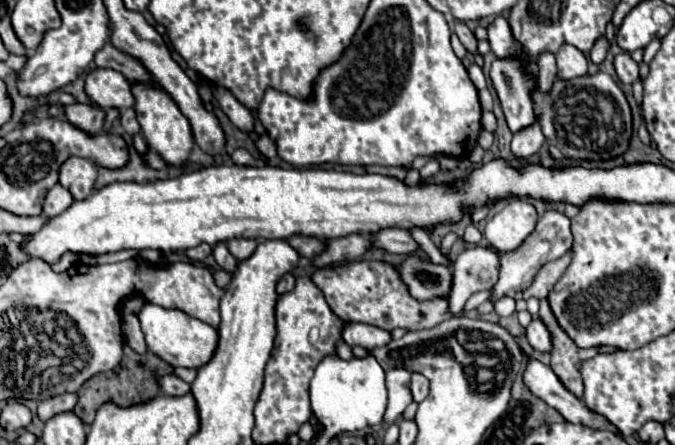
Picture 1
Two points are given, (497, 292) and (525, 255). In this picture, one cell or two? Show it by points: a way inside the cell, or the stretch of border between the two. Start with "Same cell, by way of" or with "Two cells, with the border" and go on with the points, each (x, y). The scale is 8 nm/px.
Same cell, by way of (515, 274)

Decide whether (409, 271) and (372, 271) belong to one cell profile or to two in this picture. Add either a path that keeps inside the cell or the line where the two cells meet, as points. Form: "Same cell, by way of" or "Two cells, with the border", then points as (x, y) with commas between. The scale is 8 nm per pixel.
Two cells, with the border (395, 267), (399, 279), (403, 282), (403, 287), (407, 288), (412, 298), (419, 301), (448, 299)

